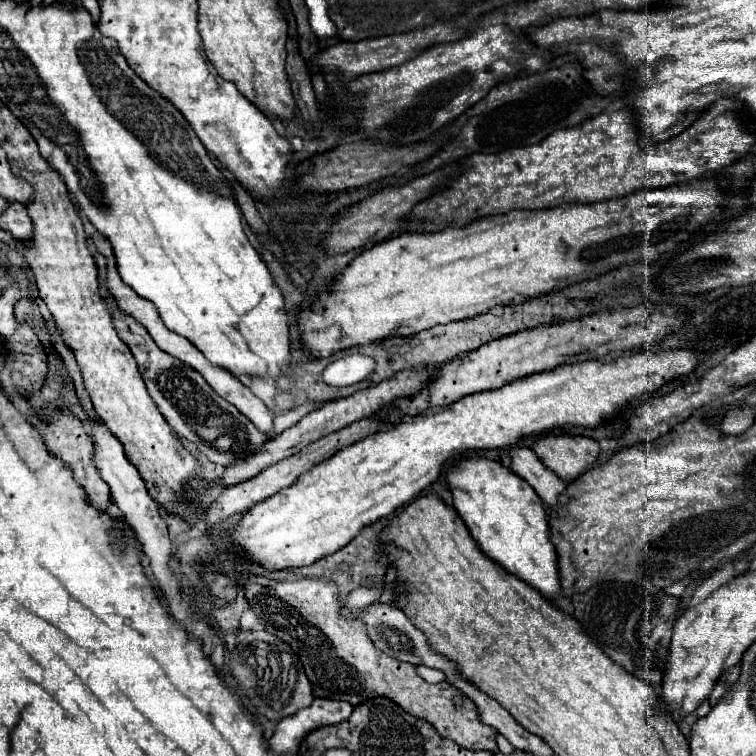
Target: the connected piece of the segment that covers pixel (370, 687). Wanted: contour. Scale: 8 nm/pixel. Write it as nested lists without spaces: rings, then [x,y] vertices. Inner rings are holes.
[[[242,576],[242,584],[258,618],[302,660],[316,698],[344,700],[352,706],[360,706],[382,696],[402,706],[404,712],[430,722],[442,738],[456,740],[456,744],[466,750],[498,752],[498,732],[480,722],[478,708],[468,696],[446,680],[440,684],[422,680],[412,664],[404,664],[376,650],[368,634],[364,634],[364,624],[360,624],[360,620],[346,620],[338,612],[336,584],[318,578],[286,578],[274,582],[264,576]]]

